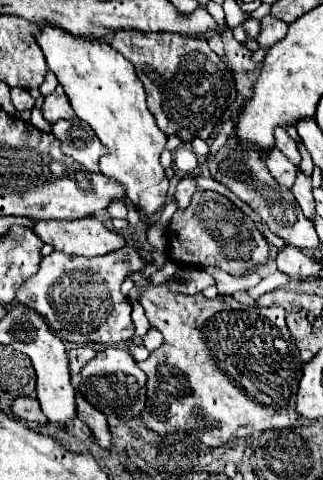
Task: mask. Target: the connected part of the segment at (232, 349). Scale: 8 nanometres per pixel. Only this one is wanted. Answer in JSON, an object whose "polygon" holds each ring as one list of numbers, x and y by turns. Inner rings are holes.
{"polygon":[[132,273,128,277,142,289,138,301,144,307,150,325,164,337,162,347,152,351,146,361,138,363,148,375,148,401,140,413,146,429,158,435,186,433,200,439,206,447,222,447,232,439,248,437,258,431,292,427,300,419,300,415,296,415,296,391,302,375,302,359,296,343,290,339,284,309,280,305,248,307,222,295,216,299,206,299,200,293,180,295,172,293,166,283,150,285,148,277,142,273],[246,393,256,393,256,401]]}

